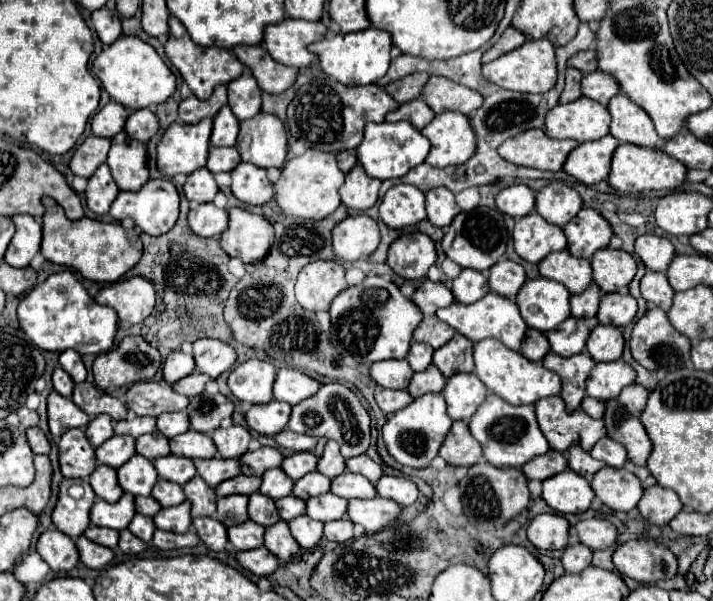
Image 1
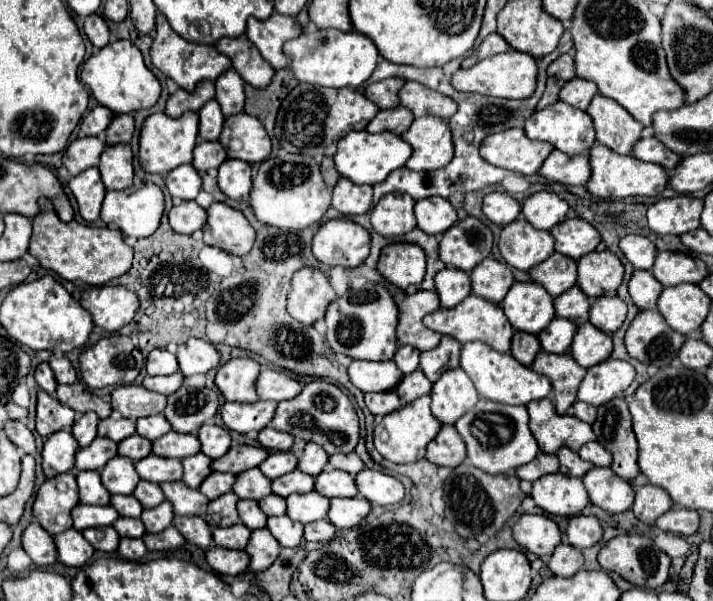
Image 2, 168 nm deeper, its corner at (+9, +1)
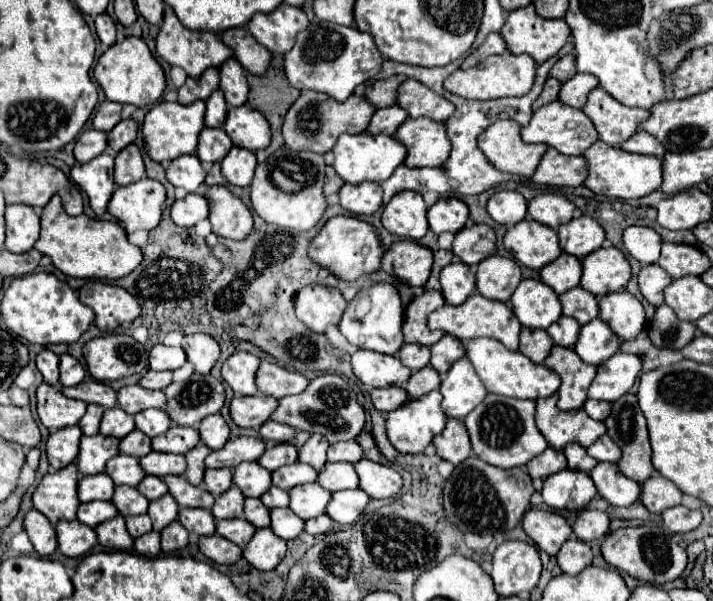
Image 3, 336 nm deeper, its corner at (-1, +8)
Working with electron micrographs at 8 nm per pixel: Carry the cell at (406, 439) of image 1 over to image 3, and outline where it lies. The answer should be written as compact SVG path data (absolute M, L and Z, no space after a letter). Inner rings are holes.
M430 391L390 411L386 421L390 443L400 453L422 453L446 425L440 403L440 391Z

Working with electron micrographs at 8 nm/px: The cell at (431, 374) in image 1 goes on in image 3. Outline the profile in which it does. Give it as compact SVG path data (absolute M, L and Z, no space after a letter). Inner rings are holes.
M428 365L428 367L412 373L412 377L406 385L406 391L408 391L410 399L418 399L418 397L422 397L438 387L440 387L440 375Z

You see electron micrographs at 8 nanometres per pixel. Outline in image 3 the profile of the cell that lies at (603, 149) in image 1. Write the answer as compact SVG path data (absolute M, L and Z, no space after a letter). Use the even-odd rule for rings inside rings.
M546 149L540 159L532 183L554 187L578 187L586 177L584 157L560 157L554 149Z

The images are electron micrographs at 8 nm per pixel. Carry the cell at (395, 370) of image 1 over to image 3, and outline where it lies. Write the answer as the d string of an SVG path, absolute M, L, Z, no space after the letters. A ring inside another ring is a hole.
M358 349L352 355L354 375L368 387L390 387L390 385L406 385L412 371L402 365L396 355L382 355L376 351Z

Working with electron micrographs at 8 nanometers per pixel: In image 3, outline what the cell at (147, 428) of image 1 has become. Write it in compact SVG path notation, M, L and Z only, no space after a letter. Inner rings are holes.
M112 407L112 409L104 411L102 423L100 423L102 435L112 435L112 437L122 439L130 431L134 431L134 417L132 415L124 413L120 407Z

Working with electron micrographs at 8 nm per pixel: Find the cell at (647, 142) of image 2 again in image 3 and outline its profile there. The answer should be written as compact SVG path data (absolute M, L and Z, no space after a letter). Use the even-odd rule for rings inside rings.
M638 129L630 139L626 139L620 145L620 149L628 151L628 153L638 153L638 155L656 155L656 157L664 155L664 147L660 145L660 141L656 141L642 129Z

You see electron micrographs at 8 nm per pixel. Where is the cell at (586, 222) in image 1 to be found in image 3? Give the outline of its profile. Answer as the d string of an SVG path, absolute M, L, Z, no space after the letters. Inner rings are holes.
M584 215L558 227L558 239L560 239L562 251L576 255L578 259L584 259L592 251L600 249L604 237L606 235L600 223Z

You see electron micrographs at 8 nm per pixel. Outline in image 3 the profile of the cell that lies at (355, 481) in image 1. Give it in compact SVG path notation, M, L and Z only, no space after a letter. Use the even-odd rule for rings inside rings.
M326 463L318 473L318 483L328 491L356 489L358 477L350 463Z

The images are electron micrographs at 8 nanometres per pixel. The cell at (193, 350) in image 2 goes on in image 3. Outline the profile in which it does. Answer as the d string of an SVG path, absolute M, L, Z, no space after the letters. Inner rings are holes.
M192 333L182 339L182 349L188 357L188 361L194 365L196 373L210 373L212 365L216 363L220 355L220 345L216 339L204 333Z

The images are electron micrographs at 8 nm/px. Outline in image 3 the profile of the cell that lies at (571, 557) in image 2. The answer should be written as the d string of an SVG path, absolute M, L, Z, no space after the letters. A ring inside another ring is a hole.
M570 537L562 545L562 549L558 553L558 565L568 575L578 575L590 563L592 563L592 549L590 549L590 545L580 541L580 539L576 539L576 537Z

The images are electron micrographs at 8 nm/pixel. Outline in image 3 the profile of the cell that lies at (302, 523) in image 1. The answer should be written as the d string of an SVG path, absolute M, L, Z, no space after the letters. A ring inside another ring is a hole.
M272 509L270 511L272 525L270 529L284 541L290 541L292 537L298 537L304 531L304 521L296 517L290 509Z

